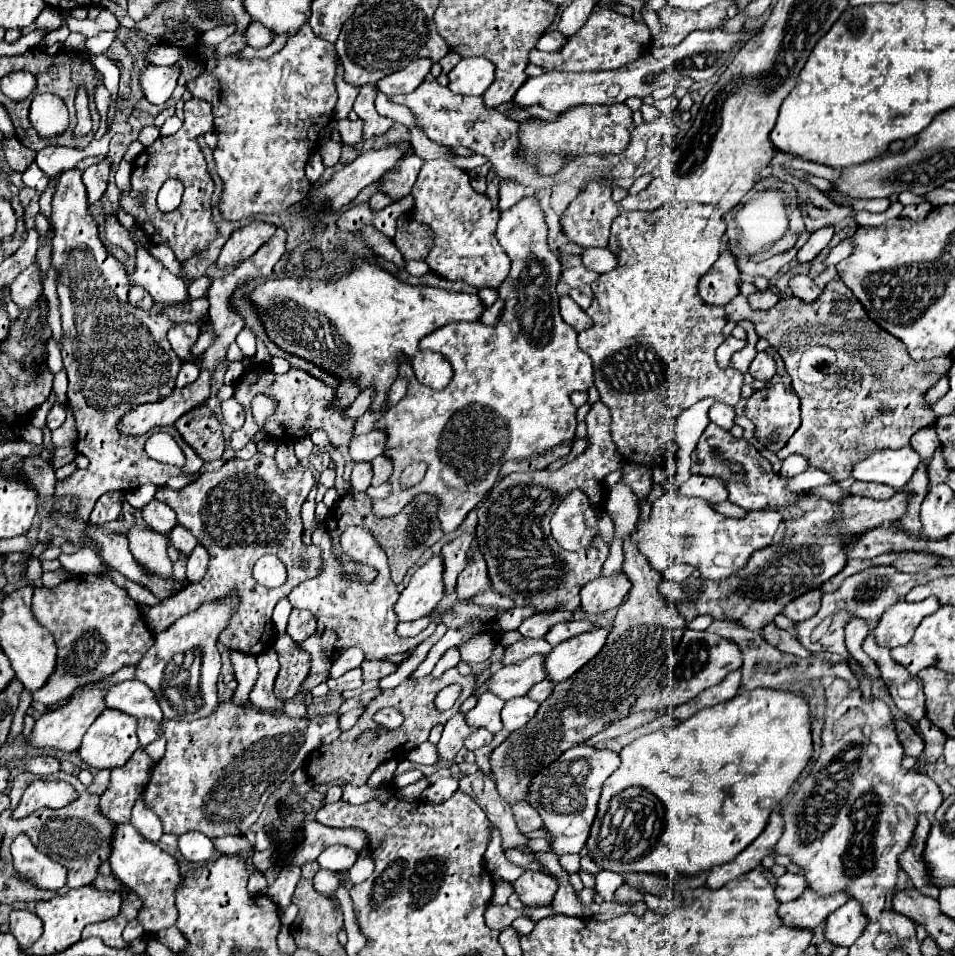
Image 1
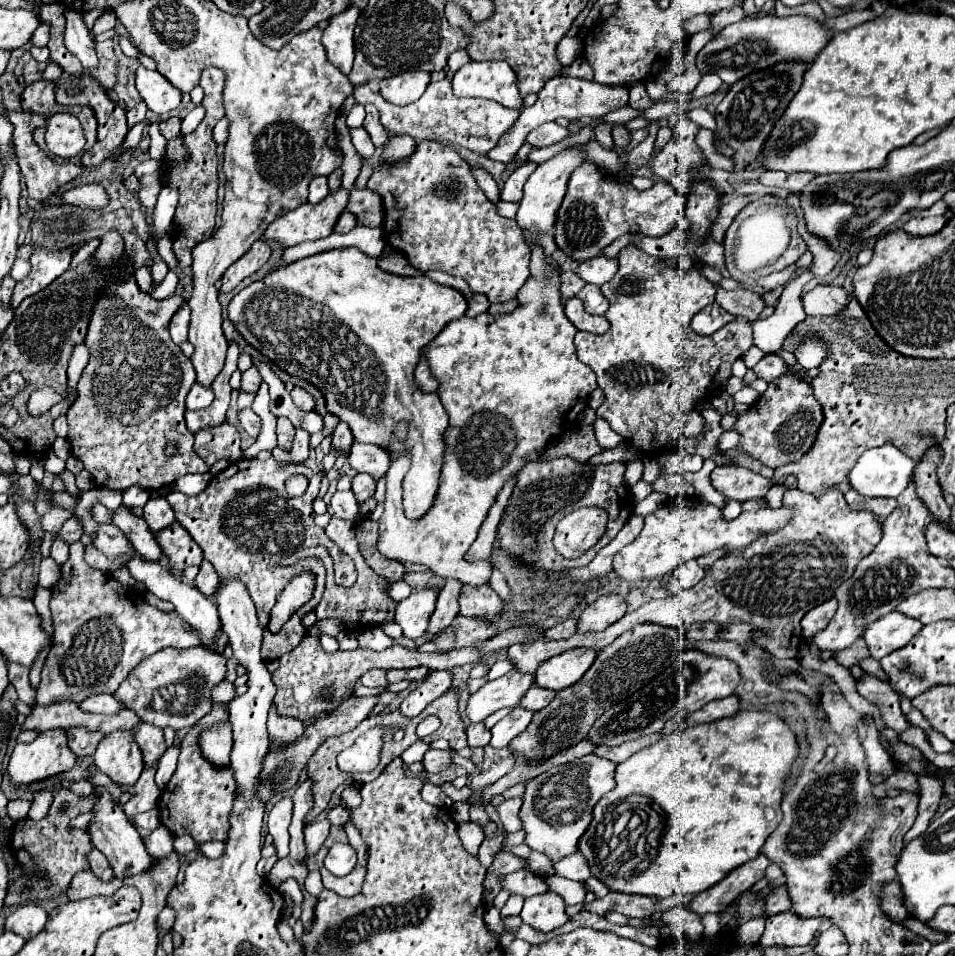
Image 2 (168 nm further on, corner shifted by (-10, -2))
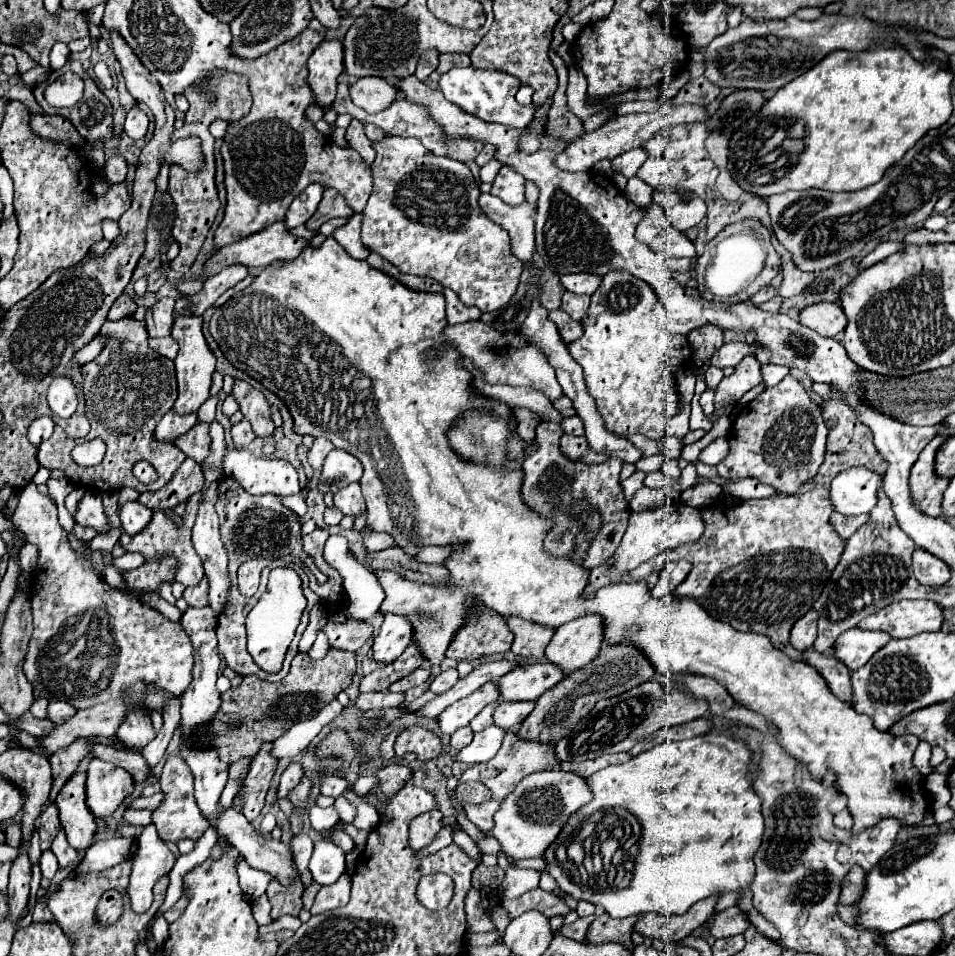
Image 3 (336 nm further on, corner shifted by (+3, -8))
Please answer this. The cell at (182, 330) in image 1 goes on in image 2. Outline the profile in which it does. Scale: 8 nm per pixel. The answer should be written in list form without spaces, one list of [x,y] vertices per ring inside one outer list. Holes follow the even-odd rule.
[[[184,303],[170,321],[170,337],[174,339],[176,345],[188,341],[188,319],[190,319],[190,307]]]

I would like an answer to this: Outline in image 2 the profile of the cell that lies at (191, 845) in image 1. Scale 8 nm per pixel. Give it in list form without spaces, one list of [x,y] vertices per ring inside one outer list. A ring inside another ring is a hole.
[[[184,835],[184,837],[174,837],[174,851],[180,853],[180,855],[190,855],[192,851],[198,849],[198,843],[190,837],[190,835]]]

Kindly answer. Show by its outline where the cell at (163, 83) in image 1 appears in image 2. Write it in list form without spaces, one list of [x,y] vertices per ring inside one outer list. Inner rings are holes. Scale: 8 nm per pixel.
[[[142,65],[136,71],[136,87],[138,87],[144,103],[148,105],[148,109],[158,115],[166,115],[166,113],[178,109],[178,105],[182,101],[182,91],[178,87],[170,85],[170,81],[166,81],[166,77],[162,77],[162,73],[150,71]]]

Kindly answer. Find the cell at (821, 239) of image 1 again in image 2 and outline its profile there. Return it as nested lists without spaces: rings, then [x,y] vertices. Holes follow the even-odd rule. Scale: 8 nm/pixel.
[[[812,265],[798,269],[796,279],[792,279],[784,287],[776,311],[766,319],[754,321],[754,345],[760,347],[764,353],[774,353],[782,349],[790,329],[794,329],[794,325],[806,317],[802,309],[802,289],[810,279],[814,279]]]

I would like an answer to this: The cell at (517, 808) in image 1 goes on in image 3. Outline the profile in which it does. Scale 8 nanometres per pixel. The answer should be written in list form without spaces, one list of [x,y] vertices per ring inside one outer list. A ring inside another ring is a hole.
[[[485,801],[479,805],[465,805],[467,819],[477,825],[481,831],[491,831],[493,829],[493,813],[497,811],[499,803],[497,801]]]

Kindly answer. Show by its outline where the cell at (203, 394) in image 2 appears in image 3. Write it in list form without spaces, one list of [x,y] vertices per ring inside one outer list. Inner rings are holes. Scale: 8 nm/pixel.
[[[171,411],[157,423],[153,439],[161,443],[173,443],[177,437],[187,433],[197,423],[197,415],[173,415]]]

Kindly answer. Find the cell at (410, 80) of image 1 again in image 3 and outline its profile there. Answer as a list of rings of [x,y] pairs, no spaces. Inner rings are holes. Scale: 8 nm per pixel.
[[[363,77],[351,83],[349,95],[357,107],[365,109],[367,113],[377,113],[397,99],[397,87],[389,85],[385,79]]]

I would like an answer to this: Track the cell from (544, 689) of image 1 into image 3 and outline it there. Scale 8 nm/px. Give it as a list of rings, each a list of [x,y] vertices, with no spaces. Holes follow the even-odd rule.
[[[499,701],[493,713],[493,725],[501,729],[519,727],[533,711],[533,707],[535,707],[533,701]]]

